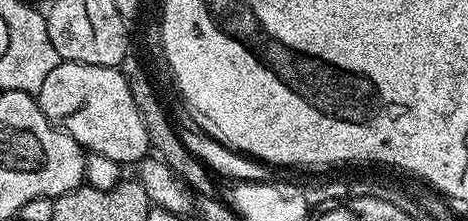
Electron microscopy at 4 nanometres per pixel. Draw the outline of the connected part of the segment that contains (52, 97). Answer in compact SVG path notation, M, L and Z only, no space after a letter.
M61 61L45 78L36 98L50 122L68 132L87 152L136 165L151 150L146 126L132 101L130 80L119 68Z

